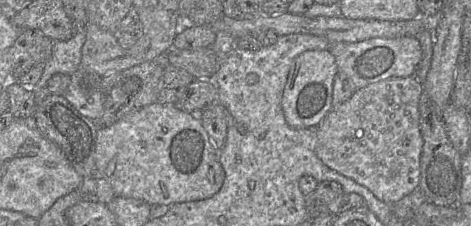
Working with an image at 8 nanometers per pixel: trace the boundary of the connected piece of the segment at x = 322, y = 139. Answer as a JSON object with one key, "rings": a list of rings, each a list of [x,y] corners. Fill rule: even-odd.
{"rings":[[[391,77],[357,89],[348,100],[331,108],[316,127],[317,156],[330,169],[368,188],[380,201],[397,203],[420,184],[423,138],[419,100],[423,90],[423,83],[416,77]]]}

